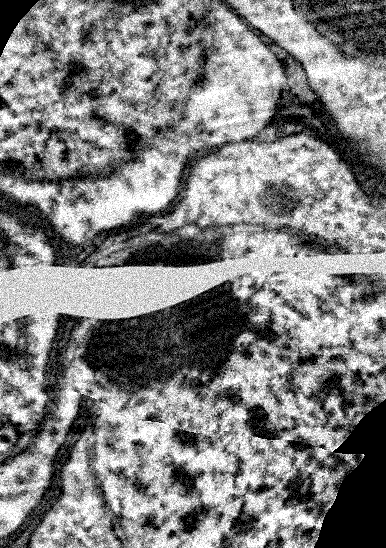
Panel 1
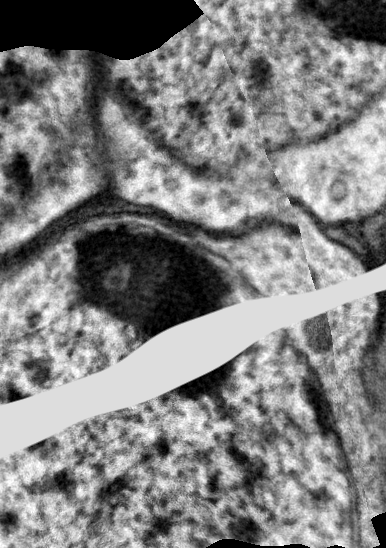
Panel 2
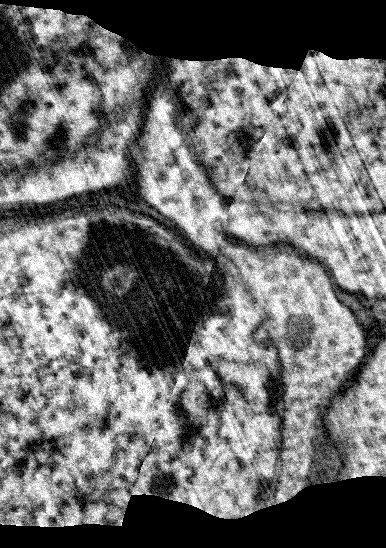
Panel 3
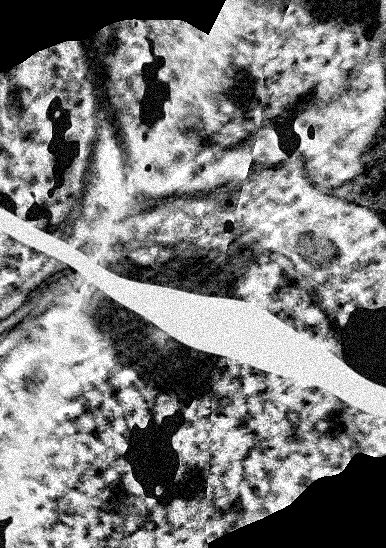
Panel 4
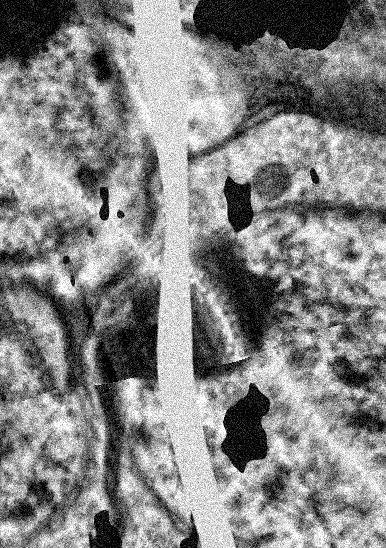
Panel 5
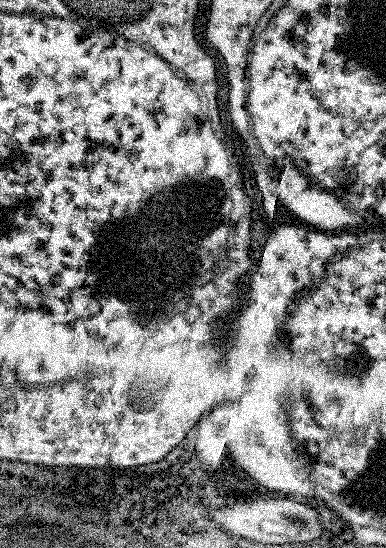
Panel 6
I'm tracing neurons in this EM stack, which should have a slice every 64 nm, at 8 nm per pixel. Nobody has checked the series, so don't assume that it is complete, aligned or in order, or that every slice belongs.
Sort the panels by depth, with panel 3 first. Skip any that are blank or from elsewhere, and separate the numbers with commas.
3, 2, 1, 5, 6, 4

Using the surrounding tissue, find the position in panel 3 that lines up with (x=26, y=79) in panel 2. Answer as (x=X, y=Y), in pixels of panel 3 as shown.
(x=94, y=64)

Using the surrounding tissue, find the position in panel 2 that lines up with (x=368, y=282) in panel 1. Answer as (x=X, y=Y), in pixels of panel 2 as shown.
(x=338, y=452)

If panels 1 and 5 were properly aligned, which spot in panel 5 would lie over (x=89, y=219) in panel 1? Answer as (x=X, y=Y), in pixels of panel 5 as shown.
(x=84, y=282)

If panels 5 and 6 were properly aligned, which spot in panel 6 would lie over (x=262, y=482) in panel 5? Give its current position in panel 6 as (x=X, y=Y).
(x=101, y=90)

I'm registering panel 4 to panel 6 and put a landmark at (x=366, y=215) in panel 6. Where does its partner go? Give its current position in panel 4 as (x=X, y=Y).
(x=92, y=122)

